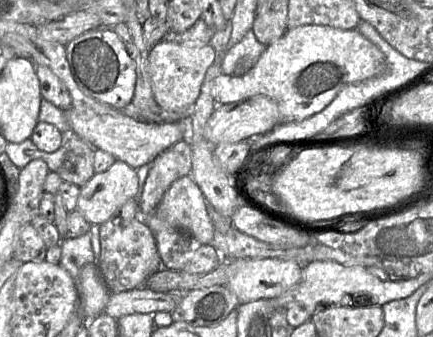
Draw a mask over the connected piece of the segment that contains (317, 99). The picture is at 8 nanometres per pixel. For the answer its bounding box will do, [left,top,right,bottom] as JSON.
[211,25,386,123]

